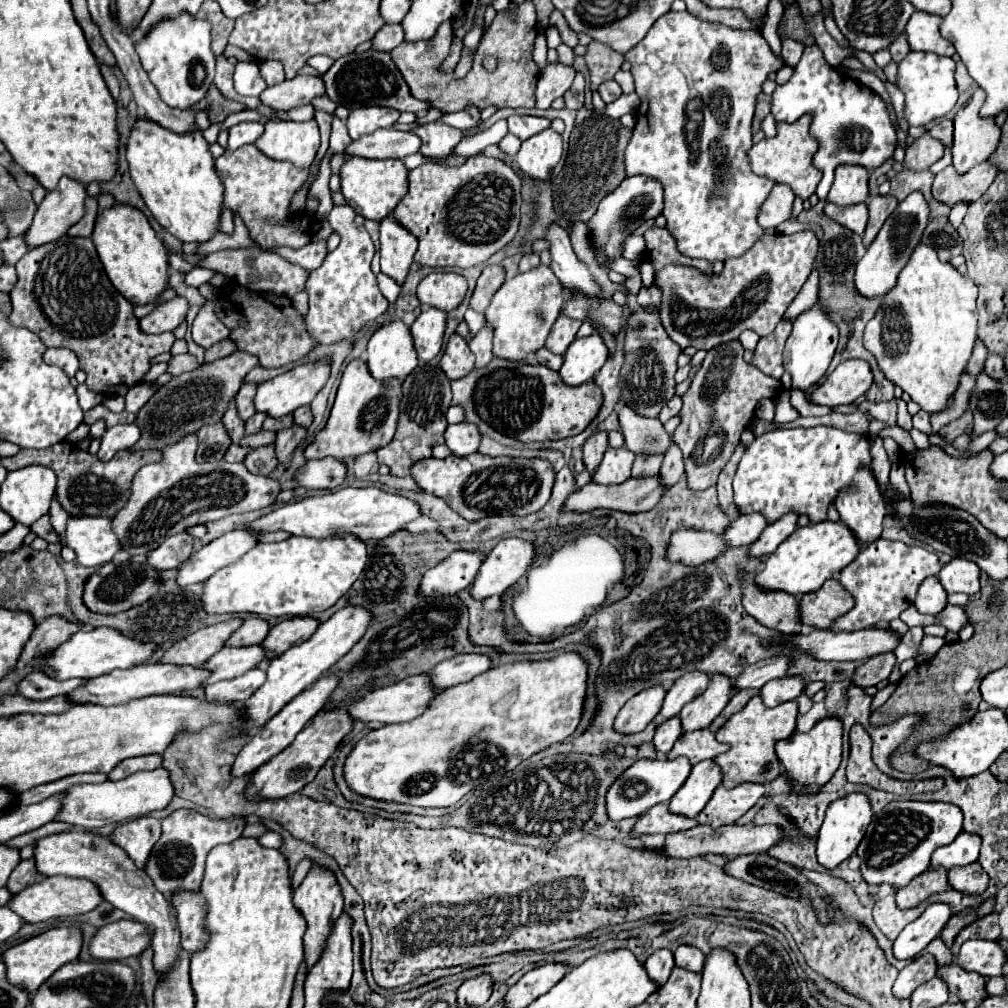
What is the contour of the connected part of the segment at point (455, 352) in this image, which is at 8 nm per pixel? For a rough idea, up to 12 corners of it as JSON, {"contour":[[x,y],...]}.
{"contour":[[453,334],[441,356],[449,378],[461,378],[475,366],[467,340]]}

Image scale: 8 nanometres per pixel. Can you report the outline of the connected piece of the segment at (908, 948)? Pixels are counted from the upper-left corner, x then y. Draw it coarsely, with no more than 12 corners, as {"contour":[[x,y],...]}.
{"contour":[[949,904],[929,908],[893,942],[895,958],[915,958],[951,918]]}

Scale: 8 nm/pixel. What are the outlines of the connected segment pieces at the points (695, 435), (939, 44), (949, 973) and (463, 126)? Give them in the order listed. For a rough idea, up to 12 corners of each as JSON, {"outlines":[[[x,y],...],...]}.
{"outlines":[[[739,340],[707,352],[673,434],[705,490],[781,380]],[[915,10],[905,28],[911,50],[953,56],[941,16]],[[957,964],[939,968],[949,992],[981,1004],[989,996],[985,978]],[[465,111],[446,114],[439,121],[465,131],[477,122]]]}

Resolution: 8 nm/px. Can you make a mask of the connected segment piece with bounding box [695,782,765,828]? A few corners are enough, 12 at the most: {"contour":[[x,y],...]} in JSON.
{"contour":[[761,784],[719,786],[697,822],[733,824],[765,794]]}

